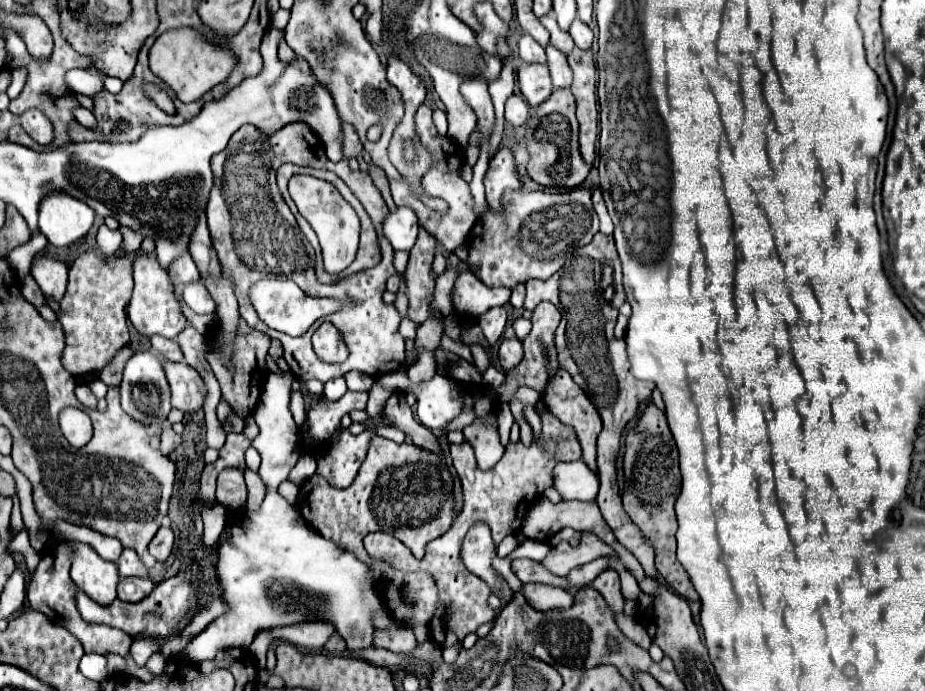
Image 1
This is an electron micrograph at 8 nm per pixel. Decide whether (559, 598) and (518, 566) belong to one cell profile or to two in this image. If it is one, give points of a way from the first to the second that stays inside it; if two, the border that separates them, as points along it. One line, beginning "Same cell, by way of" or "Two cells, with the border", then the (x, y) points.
Two cells, with the border (523, 583), (549, 584), (567, 590)

